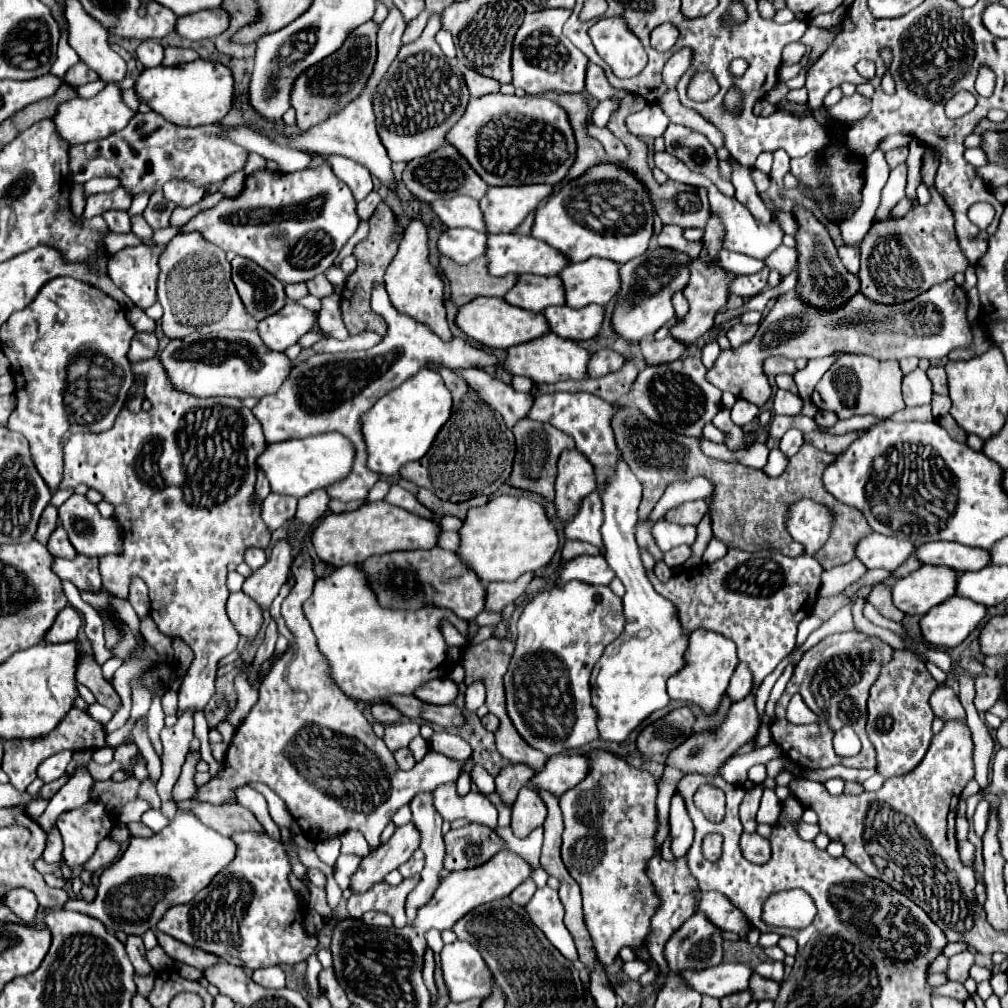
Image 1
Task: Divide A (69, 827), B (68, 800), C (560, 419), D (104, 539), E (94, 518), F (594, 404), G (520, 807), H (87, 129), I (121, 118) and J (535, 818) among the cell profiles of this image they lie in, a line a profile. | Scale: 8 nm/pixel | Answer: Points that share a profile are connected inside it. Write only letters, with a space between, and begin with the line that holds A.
A
B
C F
D E
G J
H I

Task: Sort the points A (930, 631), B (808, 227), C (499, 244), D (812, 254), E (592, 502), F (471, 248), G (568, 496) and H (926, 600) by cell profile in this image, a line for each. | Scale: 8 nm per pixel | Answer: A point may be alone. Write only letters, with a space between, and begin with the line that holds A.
A
B D
C
E
F
G
H

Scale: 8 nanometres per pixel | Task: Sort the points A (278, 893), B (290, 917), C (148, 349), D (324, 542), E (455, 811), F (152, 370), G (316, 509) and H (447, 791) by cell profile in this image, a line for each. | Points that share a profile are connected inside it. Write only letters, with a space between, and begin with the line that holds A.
A B
C
D
E H
F
G

